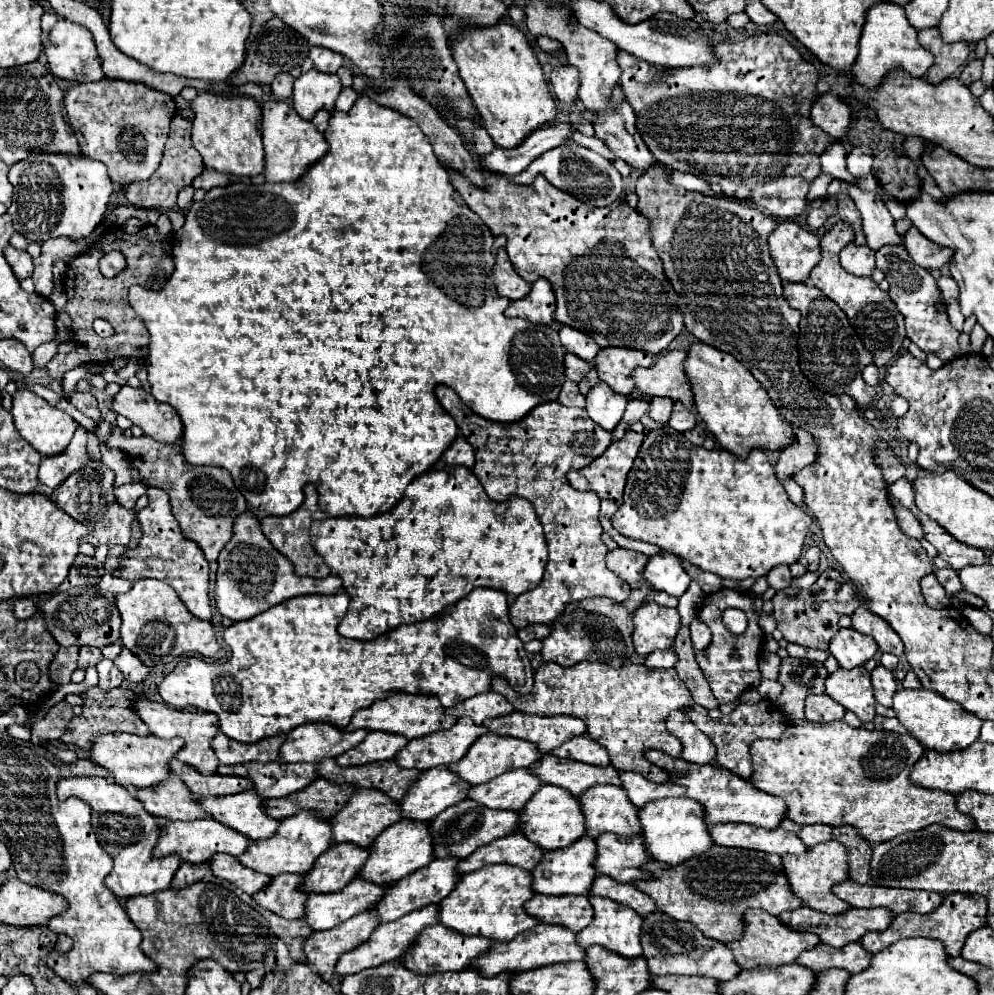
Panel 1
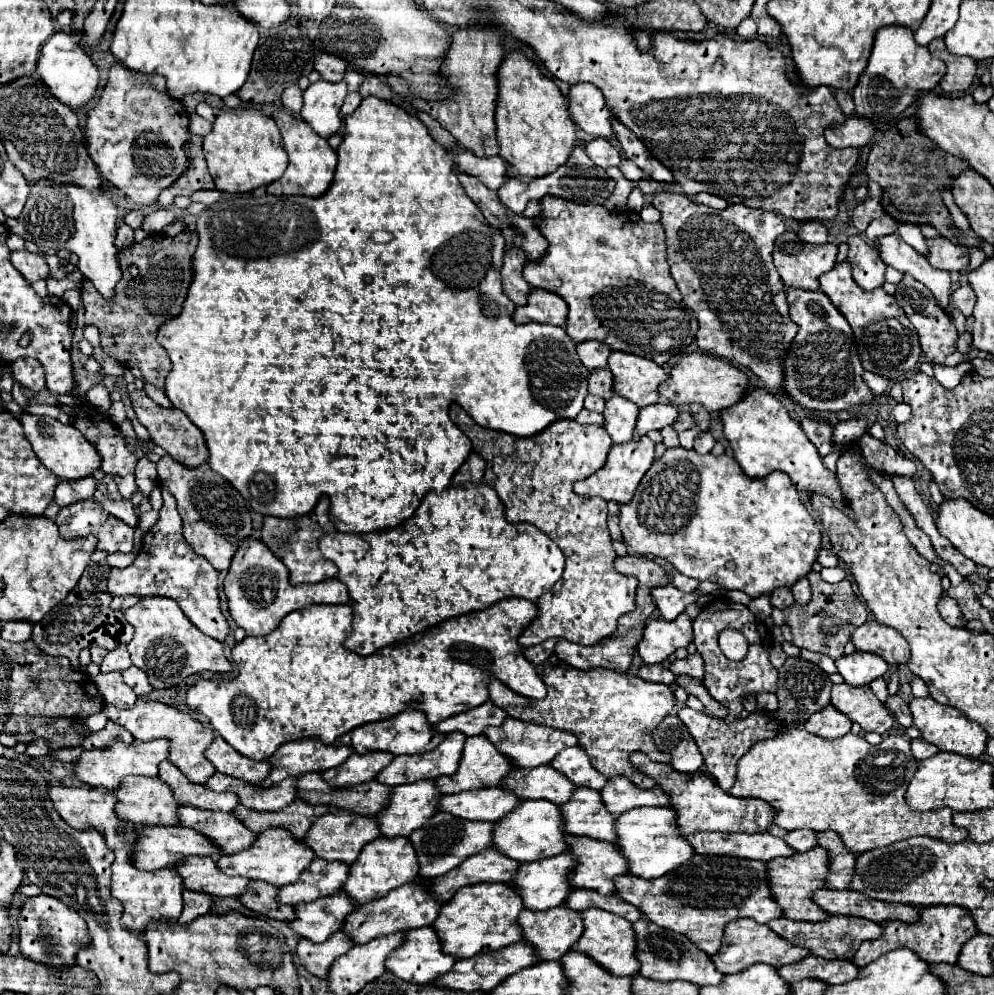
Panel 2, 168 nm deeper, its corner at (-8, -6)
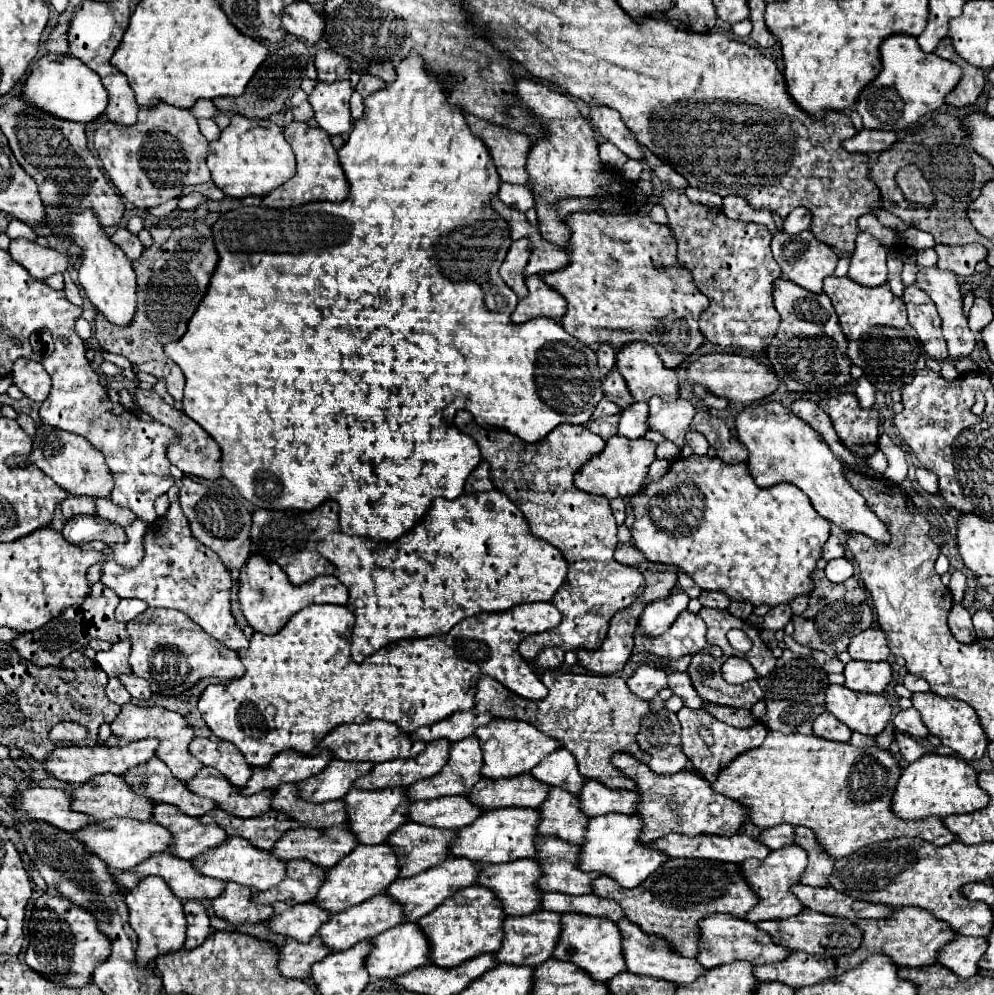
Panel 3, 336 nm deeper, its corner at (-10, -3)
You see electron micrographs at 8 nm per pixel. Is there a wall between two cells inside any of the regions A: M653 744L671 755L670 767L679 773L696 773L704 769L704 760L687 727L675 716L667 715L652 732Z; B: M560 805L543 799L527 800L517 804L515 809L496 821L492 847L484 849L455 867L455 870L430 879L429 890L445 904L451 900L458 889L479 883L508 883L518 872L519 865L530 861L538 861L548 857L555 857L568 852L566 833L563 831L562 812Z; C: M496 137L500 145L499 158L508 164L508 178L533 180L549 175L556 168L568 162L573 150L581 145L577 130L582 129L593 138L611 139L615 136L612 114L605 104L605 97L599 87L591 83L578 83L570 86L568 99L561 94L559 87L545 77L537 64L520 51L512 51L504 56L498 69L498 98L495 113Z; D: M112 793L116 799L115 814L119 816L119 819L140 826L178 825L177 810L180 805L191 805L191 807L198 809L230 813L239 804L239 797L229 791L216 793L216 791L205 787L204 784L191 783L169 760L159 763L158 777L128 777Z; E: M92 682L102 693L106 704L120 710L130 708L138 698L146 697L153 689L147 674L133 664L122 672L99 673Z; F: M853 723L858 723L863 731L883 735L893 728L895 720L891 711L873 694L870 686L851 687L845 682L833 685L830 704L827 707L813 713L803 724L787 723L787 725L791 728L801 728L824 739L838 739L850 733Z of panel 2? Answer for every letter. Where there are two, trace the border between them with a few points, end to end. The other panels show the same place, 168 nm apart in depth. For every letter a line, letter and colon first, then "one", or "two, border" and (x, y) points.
A: one
B: two, border (492, 847), (501, 854), (513, 858), (519, 864)
C: two, border (567, 99), (571, 118), (579, 128)
D: two, border (157, 777), (170, 789), (172, 795), (180, 804)
E: two, border (121, 672), (122, 680), (138, 697)
F: two, border (830, 703), (841, 712), (852, 723)

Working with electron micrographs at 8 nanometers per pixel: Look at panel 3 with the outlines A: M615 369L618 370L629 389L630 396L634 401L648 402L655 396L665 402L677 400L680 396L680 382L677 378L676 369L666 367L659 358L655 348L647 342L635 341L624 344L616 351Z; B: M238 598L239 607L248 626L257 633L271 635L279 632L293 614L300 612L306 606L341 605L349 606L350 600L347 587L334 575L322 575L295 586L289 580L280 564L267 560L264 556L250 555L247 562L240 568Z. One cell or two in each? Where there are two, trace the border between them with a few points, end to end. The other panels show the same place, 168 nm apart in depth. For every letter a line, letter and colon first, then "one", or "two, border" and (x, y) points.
A: one
B: one

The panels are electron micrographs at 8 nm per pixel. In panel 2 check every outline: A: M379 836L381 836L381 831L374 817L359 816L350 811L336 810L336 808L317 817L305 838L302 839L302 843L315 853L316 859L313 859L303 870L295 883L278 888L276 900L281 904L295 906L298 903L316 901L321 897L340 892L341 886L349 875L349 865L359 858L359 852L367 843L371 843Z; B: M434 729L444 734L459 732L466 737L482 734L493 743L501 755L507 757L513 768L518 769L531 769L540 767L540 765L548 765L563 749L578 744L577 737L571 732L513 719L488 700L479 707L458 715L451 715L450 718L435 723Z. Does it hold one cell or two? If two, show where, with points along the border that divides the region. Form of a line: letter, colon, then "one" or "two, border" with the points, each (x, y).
A: two, border (316, 858), (322, 857), (330, 861), (338, 860), (348, 865)
B: two, border (507, 715), (501, 724), (489, 725), (482, 733)

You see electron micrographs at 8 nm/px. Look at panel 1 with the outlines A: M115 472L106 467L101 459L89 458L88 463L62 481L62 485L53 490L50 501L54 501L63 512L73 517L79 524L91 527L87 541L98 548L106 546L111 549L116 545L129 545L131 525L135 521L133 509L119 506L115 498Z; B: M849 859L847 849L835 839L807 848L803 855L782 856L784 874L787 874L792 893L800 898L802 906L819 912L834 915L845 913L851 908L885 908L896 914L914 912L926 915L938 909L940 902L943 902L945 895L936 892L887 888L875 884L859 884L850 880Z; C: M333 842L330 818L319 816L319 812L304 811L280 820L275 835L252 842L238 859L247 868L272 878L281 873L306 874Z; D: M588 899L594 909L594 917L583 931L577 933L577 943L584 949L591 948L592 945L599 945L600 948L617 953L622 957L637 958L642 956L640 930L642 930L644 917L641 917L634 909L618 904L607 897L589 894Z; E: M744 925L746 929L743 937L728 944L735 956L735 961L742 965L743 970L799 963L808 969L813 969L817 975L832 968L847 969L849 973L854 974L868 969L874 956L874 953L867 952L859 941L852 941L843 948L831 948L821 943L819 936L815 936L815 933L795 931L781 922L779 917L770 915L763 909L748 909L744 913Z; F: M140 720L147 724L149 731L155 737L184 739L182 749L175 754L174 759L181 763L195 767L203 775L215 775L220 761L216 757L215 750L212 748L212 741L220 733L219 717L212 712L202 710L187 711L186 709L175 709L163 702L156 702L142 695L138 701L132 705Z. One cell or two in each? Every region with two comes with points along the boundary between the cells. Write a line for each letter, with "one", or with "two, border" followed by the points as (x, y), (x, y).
A: one
B: two, border (849, 880), (838, 882), (831, 890), (851, 907)
C: one
D: one
E: two, border (820, 944), (815, 944), (804, 951), (796, 959), (796, 962)
F: one

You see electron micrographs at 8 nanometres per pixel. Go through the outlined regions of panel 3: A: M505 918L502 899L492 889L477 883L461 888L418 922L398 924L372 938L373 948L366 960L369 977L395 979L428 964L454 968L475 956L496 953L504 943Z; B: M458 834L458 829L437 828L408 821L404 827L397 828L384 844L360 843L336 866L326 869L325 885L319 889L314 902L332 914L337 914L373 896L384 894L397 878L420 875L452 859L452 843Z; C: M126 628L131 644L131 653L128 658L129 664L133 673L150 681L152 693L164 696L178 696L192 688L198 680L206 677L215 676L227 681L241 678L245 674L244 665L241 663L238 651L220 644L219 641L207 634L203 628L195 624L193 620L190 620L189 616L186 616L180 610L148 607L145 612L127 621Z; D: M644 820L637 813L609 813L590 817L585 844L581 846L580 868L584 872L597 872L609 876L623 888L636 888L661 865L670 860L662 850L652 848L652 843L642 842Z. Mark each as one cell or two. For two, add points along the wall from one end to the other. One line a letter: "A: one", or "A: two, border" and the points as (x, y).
A: two, border (418, 922), (430, 943), (432, 963)
B: two, border (386, 843), (389, 842), (392, 845), (392, 849), (399, 860), (400, 877)
C: one
D: one

